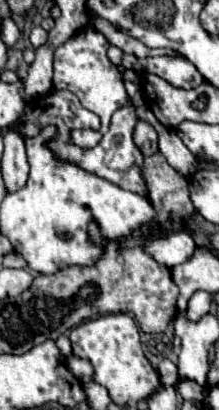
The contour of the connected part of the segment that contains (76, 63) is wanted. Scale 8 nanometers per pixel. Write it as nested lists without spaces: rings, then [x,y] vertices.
[[[85,28],[81,32],[77,32],[71,40],[67,40],[65,44],[57,46],[55,48],[55,54],[53,54],[53,68],[55,68],[55,74],[53,74],[53,86],[57,90],[69,90],[73,92],[83,108],[95,112],[99,118],[101,118],[101,128],[99,130],[92,129],[76,129],[71,134],[71,140],[79,146],[85,146],[85,148],[91,148],[95,144],[99,144],[99,140],[103,138],[103,134],[107,132],[109,128],[109,120],[111,120],[111,114],[125,106],[129,96],[125,92],[125,86],[123,86],[123,78],[121,78],[121,72],[115,64],[111,64],[111,60],[107,58],[107,46],[109,42],[105,40],[105,36],[95,30],[95,28]]]

